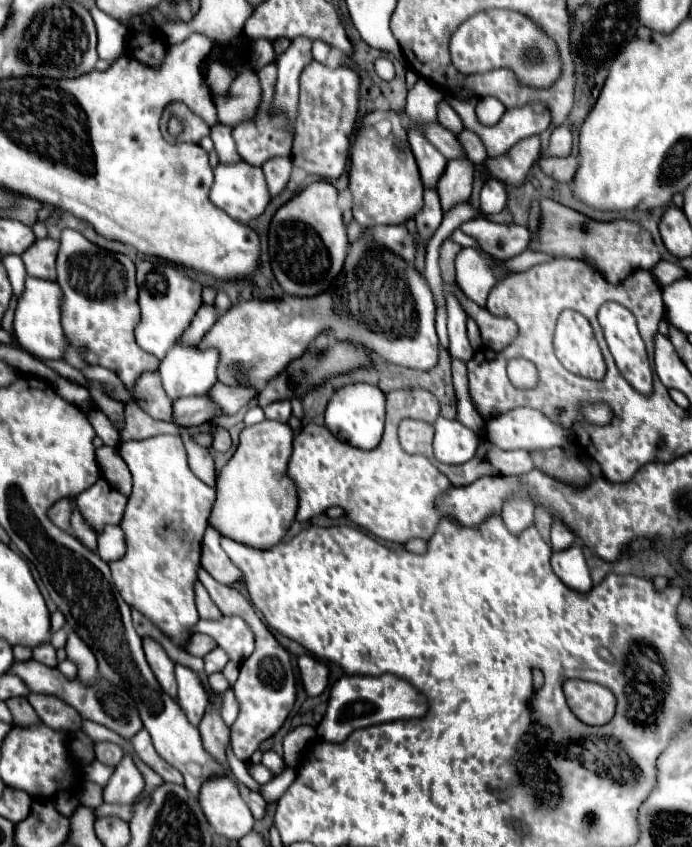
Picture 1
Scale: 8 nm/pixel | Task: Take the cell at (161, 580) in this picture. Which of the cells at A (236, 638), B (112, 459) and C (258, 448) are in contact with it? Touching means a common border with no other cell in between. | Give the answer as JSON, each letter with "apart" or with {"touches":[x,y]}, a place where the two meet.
{"A":{"touches":[193,626]},"B":{"touches":[127,468]},"C":{"touches":[212,506]}}

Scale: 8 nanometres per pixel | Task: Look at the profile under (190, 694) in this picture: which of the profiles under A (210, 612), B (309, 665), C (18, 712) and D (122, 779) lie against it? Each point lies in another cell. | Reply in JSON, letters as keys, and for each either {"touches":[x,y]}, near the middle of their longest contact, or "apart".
{"A":"apart","B":"apart","C":"apart","D":"apart"}

